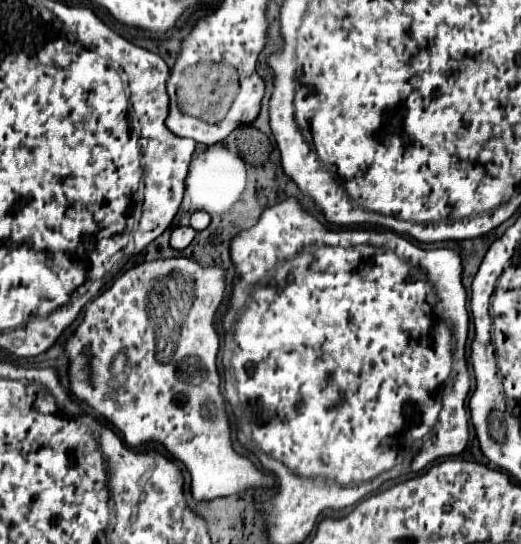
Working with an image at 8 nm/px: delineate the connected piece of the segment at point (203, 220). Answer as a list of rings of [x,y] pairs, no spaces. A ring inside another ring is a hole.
[[[196,211],[196,213],[192,213],[192,217],[190,217],[190,225],[196,229],[196,231],[202,231],[202,229],[206,229],[208,225],[210,225],[210,215],[206,215],[206,211]]]

